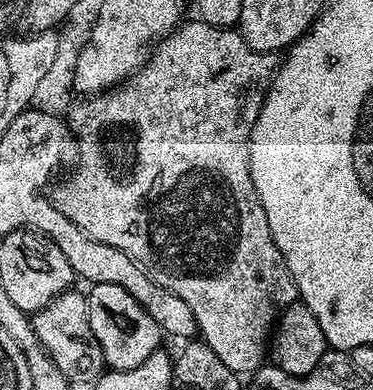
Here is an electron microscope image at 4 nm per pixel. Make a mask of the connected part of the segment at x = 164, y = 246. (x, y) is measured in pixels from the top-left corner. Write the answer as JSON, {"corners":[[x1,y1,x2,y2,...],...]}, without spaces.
{"corners":[[199,18,190,20,181,23,175,32,169,32,159,41,151,49,147,64,143,64,124,83,117,84,103,94,81,99,81,104,76,102,68,108,66,125,74,144,76,140,76,165,56,189,51,189,50,199,52,205,66,218,70,218,70,222,74,222,74,226,78,226,78,230,82,230,91,240,122,250,122,254,143,268,146,275,158,282,158,286,178,294,178,298,182,298,182,302,186,302,194,314,199,339,214,350,230,370,239,374,255,374,260,365,265,363,270,337,280,313,298,300,296,283,274,242,274,234,270,234,270,222,266,222,266,210,262,210,258,190,254,190,248,149,252,127,262,110,281,57,274,52,256,52,242,39,239,31,232,28,215,28]]}

